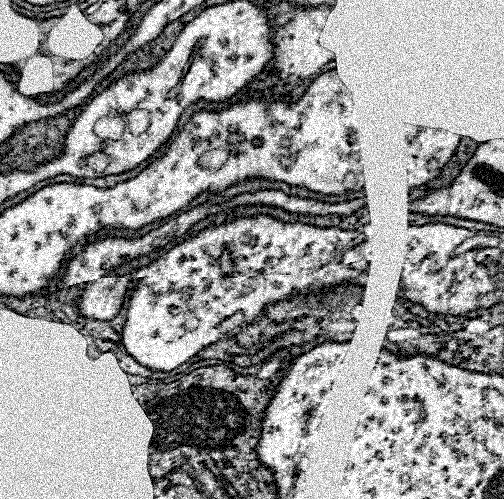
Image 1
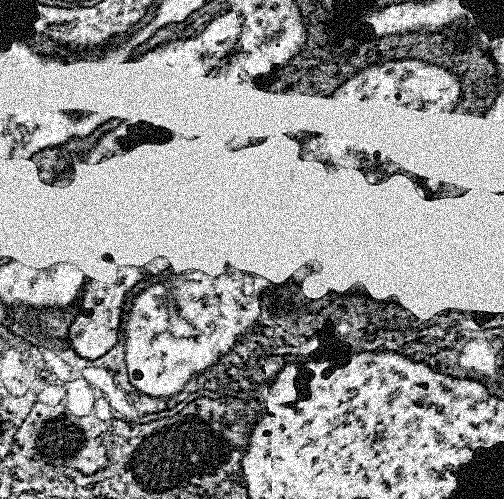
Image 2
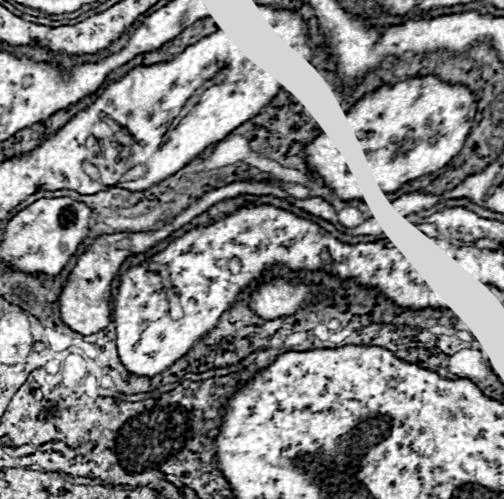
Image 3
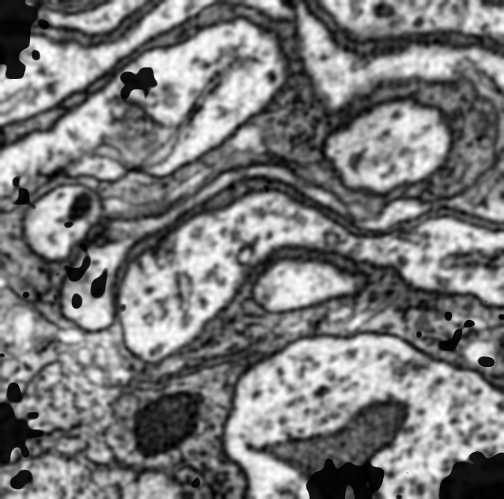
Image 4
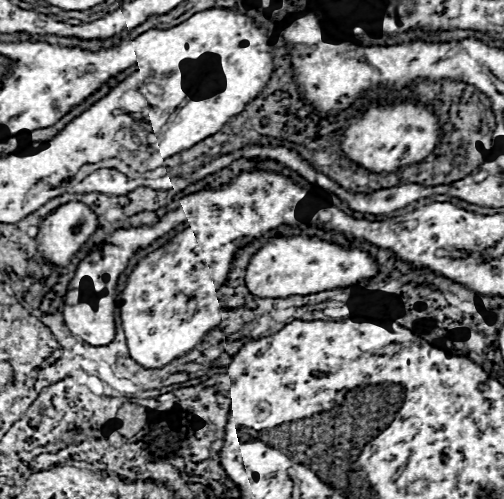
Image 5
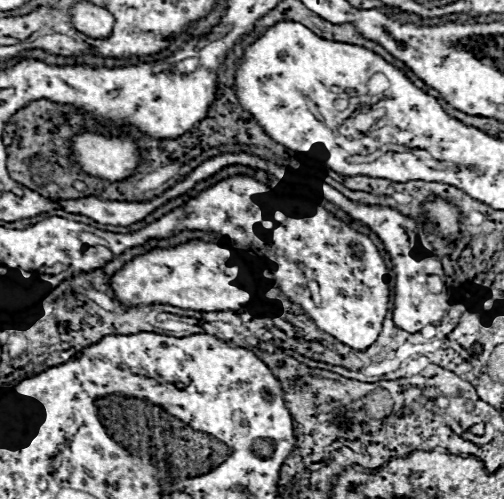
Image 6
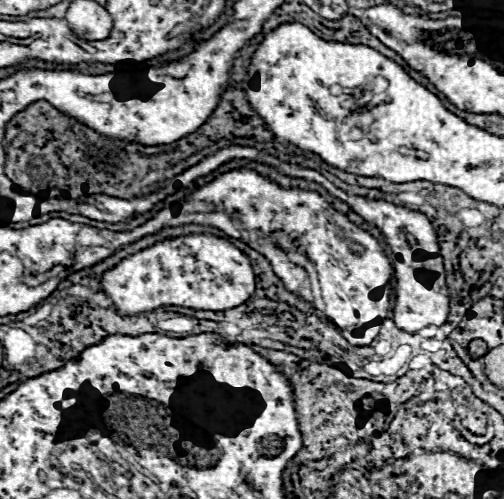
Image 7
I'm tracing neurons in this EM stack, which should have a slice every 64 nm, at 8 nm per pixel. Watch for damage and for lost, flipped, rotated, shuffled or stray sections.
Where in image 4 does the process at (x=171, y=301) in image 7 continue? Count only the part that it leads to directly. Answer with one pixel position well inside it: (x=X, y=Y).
(x=288, y=285)

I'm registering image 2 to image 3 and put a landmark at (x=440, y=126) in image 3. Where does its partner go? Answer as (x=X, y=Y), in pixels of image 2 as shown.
(x=426, y=104)

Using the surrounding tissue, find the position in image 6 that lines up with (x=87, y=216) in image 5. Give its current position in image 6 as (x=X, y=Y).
(x=420, y=202)

